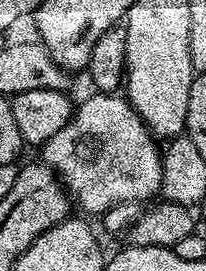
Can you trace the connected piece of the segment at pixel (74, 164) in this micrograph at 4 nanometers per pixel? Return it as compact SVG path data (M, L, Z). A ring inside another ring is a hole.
M93 94L75 107L64 130L56 130L46 144L41 145L41 163L54 170L71 201L86 212L103 214L120 203L138 204L149 196L158 196L162 187L162 155L159 141L136 114L129 100L118 94Z

